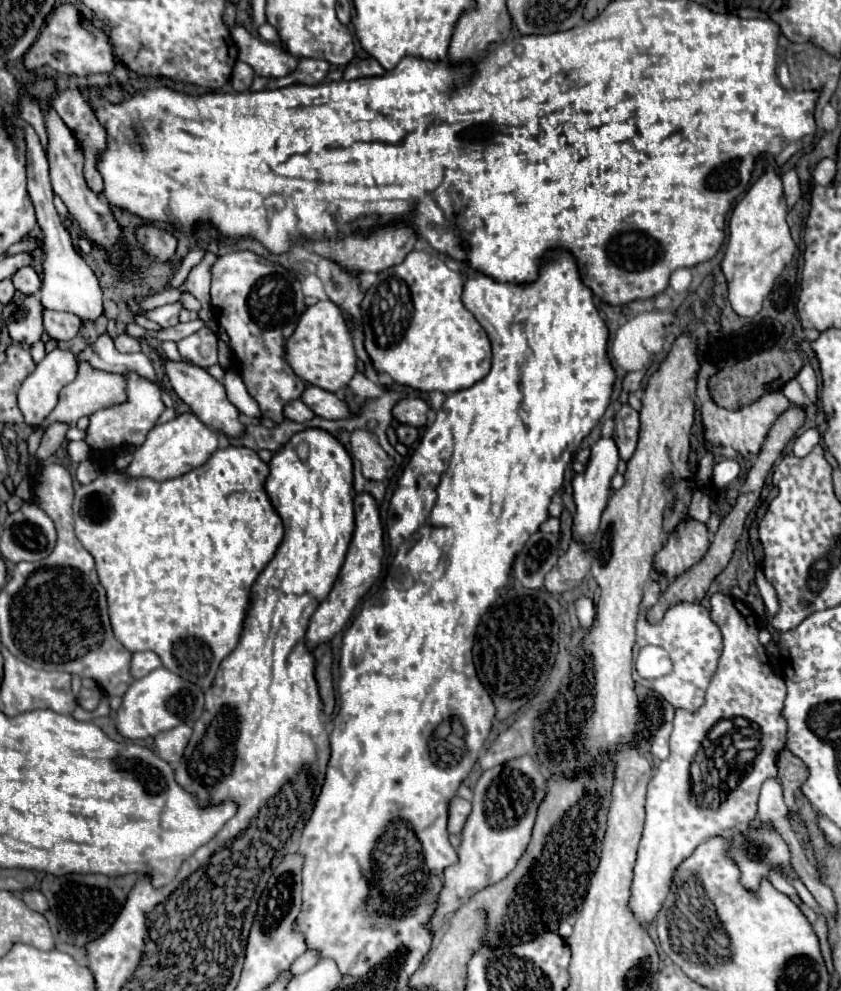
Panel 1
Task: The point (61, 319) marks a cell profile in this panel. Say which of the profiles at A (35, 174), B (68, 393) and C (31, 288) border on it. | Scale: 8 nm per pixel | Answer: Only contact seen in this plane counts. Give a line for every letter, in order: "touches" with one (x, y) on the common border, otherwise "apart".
A: touches (65, 312)
B: apart
C: apart

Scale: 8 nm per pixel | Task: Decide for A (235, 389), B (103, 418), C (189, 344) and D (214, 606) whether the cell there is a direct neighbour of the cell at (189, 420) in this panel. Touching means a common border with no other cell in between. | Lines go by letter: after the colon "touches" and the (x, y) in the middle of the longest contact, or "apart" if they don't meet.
A: apart
B: touches (145, 437)
C: apart
D: touches (170, 478)

